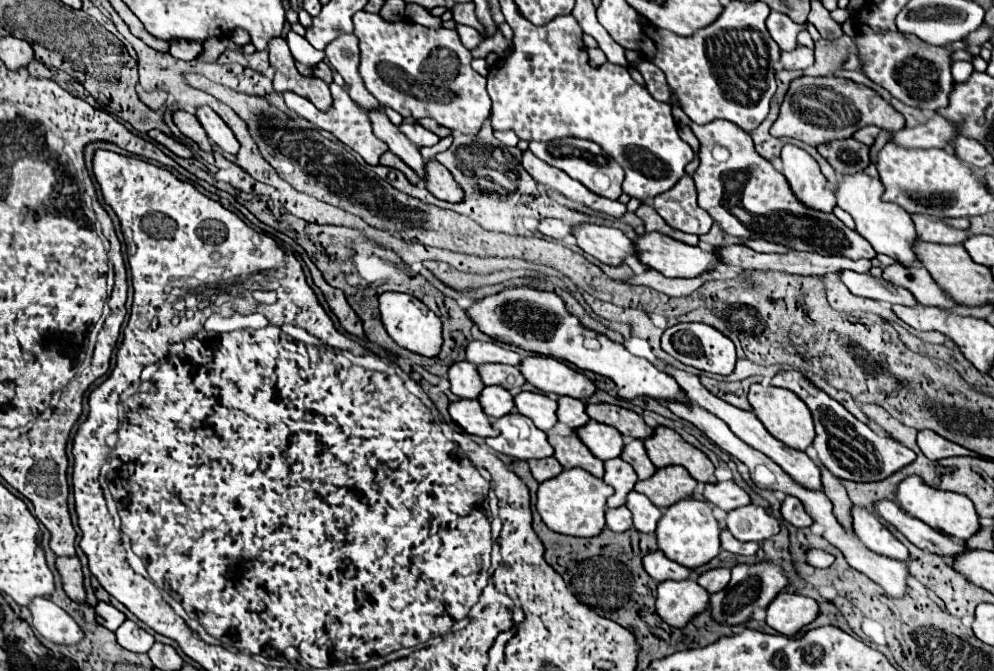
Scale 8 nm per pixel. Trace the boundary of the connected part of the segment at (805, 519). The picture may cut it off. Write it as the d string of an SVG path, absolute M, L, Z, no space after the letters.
M786 497L786 499L782 501L780 513L782 513L782 517L784 517L788 523L792 523L794 527L810 527L810 525L812 525L812 517L804 511L800 499L796 499L796 497Z

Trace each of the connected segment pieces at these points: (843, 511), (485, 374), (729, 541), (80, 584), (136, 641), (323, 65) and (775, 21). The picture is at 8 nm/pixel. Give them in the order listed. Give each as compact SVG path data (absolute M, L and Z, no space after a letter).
M818 463L818 467L822 469L822 485L824 485L822 491L832 501L836 519L842 523L842 527L846 527L846 531L852 531L852 513L850 513L852 501L850 501L846 489L842 487L838 477L834 477L834 475L830 475L830 471L826 471L826 467L822 467L820 463Z
M486 363L486 365L478 365L478 373L484 385L502 385L508 391L516 391L526 383L518 367L512 367L512 365Z
M722 529L720 539L722 539L722 549L726 549L734 555L754 555L760 547L758 543L742 543L742 541L734 539L734 535L730 535L728 529Z
M58 557L56 567L62 575L64 591L70 599L76 603L86 601L86 589L84 589L84 573L82 573L82 563L78 557Z
M124 621L122 627L118 627L116 631L116 639L124 649L134 653L148 653L150 647L156 643L154 637L146 629L138 627L134 621Z
M320 61L318 65L314 65L312 73L314 73L316 77L320 77L322 81L326 81L326 83L332 83L332 69L330 69L330 65L328 65L326 61Z
M770 11L768 19L766 19L766 27L782 51L792 51L798 45L796 43L798 31L804 29L802 25L794 23L788 15L782 15L778 11Z

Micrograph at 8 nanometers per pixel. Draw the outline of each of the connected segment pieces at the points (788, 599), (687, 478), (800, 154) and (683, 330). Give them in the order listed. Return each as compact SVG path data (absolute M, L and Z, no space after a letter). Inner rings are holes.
M780 591L766 609L766 623L782 635L796 635L818 615L818 603L810 597Z
M670 465L658 469L646 481L638 481L634 489L646 495L656 507L664 509L680 499L690 497L696 485L696 479L686 469L682 469L680 465Z
M784 145L780 151L782 175L794 189L794 195L802 199L808 207L818 207L822 211L832 211L836 205L836 195L828 189L828 181L822 175L818 163L800 147Z
M676 323L668 327L662 333L662 349L684 365L690 365L708 373L718 373L718 375L730 375L736 363L734 343L714 327L704 323Z

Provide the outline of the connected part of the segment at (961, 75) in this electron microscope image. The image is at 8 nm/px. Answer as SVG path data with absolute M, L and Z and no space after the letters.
M954 61L952 63L952 75L954 75L954 81L962 83L970 77L972 73L972 63L970 61Z

